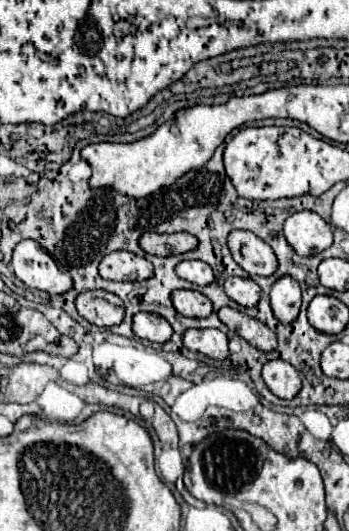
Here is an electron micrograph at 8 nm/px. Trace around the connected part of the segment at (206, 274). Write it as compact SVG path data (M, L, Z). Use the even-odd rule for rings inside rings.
M184 260L184 262L180 262L176 266L176 274L182 280L188 280L188 282L198 284L198 286L206 286L206 284L214 282L212 268L206 262L200 262L200 260Z

